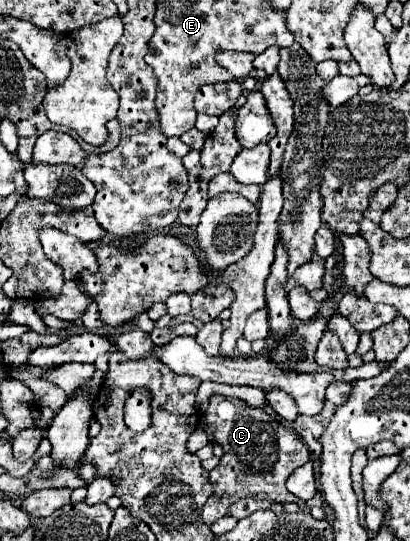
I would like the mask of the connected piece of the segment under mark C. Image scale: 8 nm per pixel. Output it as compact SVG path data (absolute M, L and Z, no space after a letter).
M213 395L205 413L205 425L215 427L215 439L225 451L219 465L209 473L213 495L203 505L201 513L207 525L227 515L229 505L243 497L267 499L275 503L297 503L305 509L305 501L291 495L285 481L297 467L309 461L309 449L293 429L277 421L275 413L269 415L265 409L253 409L241 399Z

